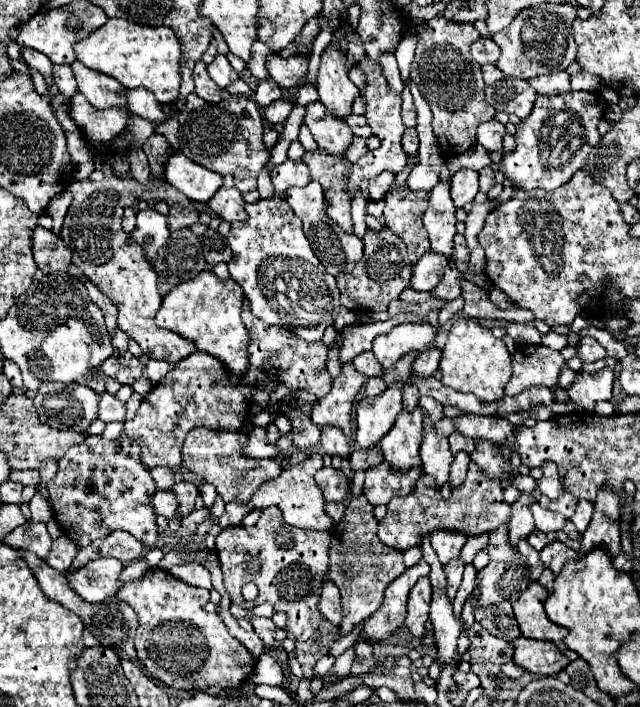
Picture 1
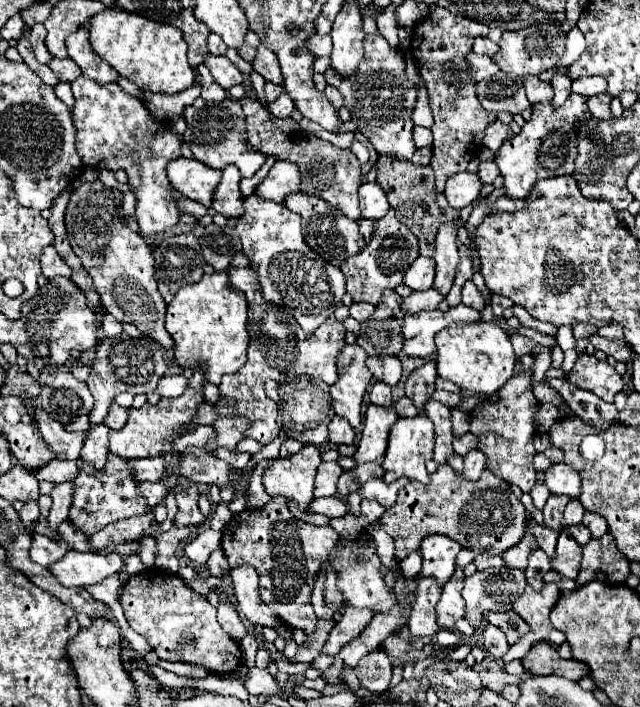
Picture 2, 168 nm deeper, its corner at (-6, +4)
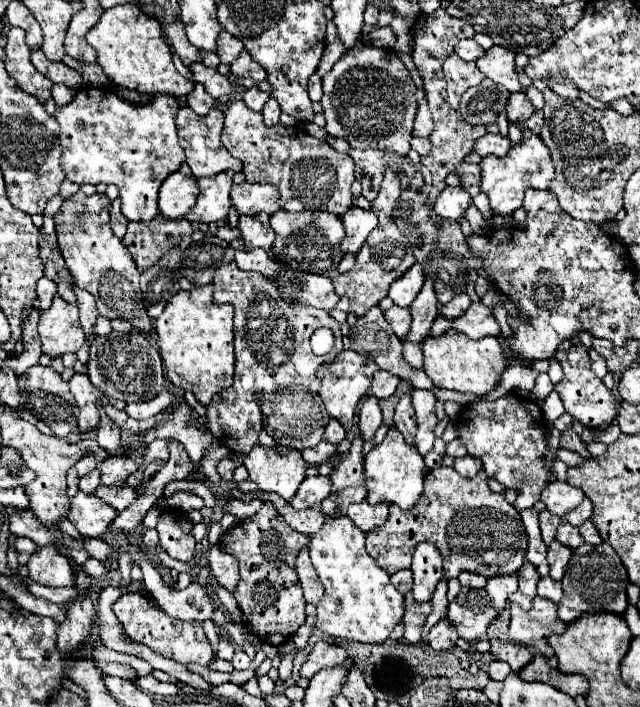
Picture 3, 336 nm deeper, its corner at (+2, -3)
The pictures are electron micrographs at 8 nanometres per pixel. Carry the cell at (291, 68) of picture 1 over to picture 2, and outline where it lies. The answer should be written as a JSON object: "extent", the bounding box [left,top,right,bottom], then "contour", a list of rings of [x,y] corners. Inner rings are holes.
{"extent":[254,46,284,84],"contour":[[[258,46],[258,56],[254,60],[254,70],[258,74],[262,74],[268,82],[274,82],[274,84],[282,84],[284,78],[282,78],[282,72],[280,72],[280,64],[278,64],[278,58],[274,56],[272,50],[268,50],[266,46]]]}

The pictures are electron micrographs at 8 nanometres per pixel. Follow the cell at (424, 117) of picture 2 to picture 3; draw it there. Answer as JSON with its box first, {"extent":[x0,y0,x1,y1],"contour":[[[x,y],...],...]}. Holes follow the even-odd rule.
{"extent":[414,91,434,137],"contour":[[[416,91],[418,97],[418,115],[416,115],[416,123],[414,123],[414,137],[428,137],[430,131],[434,131],[432,125],[432,117],[430,117],[430,109],[426,103],[426,95],[424,91]]]}

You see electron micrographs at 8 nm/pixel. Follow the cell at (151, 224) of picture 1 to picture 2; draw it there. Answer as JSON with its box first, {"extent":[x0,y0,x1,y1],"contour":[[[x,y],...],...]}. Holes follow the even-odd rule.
{"extent":[72,76,184,238],"contour":[[[80,76],[72,82],[72,94],[76,100],[74,110],[72,110],[72,118],[74,118],[76,130],[78,130],[76,148],[78,148],[78,154],[82,156],[82,162],[92,168],[110,168],[110,170],[122,168],[122,170],[126,170],[126,174],[130,178],[130,186],[134,188],[134,194],[136,194],[136,216],[138,216],[142,236],[156,238],[158,234],[172,230],[180,222],[180,212],[176,210],[176,202],[170,194],[166,164],[172,158],[180,156],[180,144],[184,140],[172,132],[172,126],[158,124],[148,114],[146,106],[138,98],[126,94],[118,84],[98,86],[98,84],[92,84],[92,80],[86,80],[84,76]]]}

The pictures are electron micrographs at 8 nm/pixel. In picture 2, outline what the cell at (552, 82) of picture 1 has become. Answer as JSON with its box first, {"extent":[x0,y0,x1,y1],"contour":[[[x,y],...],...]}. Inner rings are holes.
{"extent":[524,76,554,104],"contour":[[[528,76],[528,78],[524,78],[524,84],[526,84],[528,100],[532,104],[536,104],[536,102],[550,104],[550,100],[554,96],[554,88],[550,82],[542,82],[538,76]]]}

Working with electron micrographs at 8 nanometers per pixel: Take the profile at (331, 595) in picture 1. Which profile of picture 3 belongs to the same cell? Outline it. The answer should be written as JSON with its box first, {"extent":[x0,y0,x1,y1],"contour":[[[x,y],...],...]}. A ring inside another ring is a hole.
{"extent":[294,549,322,605],"contour":[[[306,549],[300,551],[294,569],[296,569],[298,581],[300,581],[302,589],[304,589],[304,599],[306,599],[306,603],[318,605],[320,599],[322,599],[322,583],[320,583],[318,575],[316,575],[312,563],[310,563],[310,557],[308,557],[308,551],[306,551]]]}

